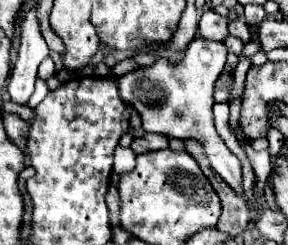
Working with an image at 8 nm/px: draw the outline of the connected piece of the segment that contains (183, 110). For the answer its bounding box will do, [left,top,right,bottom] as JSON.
[127,38,245,198]

